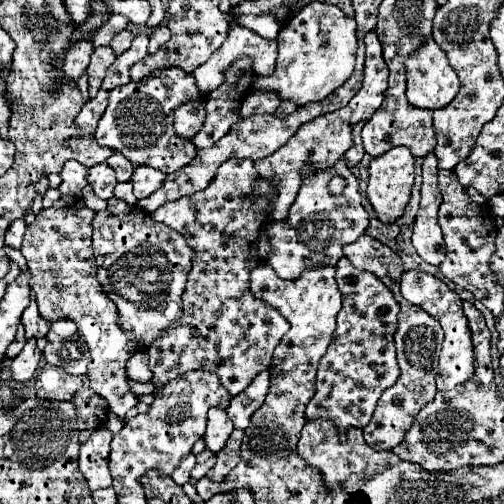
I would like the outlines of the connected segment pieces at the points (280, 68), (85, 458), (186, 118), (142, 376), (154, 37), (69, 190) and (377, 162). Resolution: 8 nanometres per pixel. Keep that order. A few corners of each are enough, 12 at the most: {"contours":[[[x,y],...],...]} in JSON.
{"contours":[[[306,4],[282,30],[274,90],[298,106],[350,78],[356,22]],[[102,426],[80,446],[90,490],[112,486],[112,434]],[[202,100],[174,112],[174,130],[192,140],[204,124]],[[136,352],[128,364],[128,378],[148,382],[148,354]],[[166,24],[156,26],[150,34],[150,54],[170,40]],[[68,160],[60,172],[60,194],[78,196],[86,166]],[[394,146],[372,158],[366,196],[382,222],[402,216],[414,156]]]}

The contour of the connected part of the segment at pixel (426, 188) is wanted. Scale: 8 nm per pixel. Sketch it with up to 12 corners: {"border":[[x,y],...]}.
{"border":[[434,152],[422,162],[422,200],[412,246],[440,266],[444,238],[438,226],[442,194]]}

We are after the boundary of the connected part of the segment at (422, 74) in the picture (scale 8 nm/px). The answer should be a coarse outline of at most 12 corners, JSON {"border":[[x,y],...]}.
{"border":[[432,38],[406,60],[406,98],[446,108],[458,76]]}

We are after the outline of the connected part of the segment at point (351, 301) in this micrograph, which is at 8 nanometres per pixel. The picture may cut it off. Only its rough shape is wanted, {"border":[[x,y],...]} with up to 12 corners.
{"border":[[336,268],[334,340],[306,416],[364,428],[400,376],[400,304],[378,276]]}

